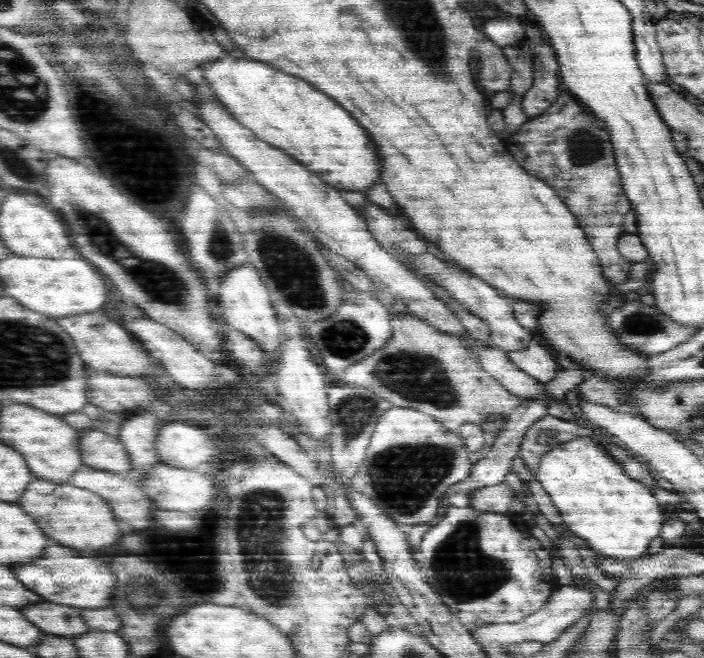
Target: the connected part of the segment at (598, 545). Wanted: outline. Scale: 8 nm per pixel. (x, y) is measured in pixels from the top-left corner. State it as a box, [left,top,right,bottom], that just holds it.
[535,436,665,559]

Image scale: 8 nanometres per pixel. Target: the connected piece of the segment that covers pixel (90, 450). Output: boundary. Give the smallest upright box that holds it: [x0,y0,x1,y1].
[79,431,133,474]

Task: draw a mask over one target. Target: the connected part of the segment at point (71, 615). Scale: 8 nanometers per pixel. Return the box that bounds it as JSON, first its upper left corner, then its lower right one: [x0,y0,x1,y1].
[24,604,92,636]

